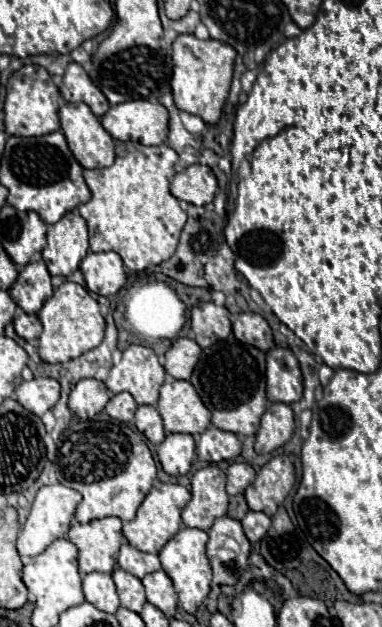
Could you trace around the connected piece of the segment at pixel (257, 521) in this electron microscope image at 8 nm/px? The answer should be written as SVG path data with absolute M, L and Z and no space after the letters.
M248 511L246 517L240 521L242 523L242 529L244 529L244 535L250 539L250 543L256 543L260 541L268 527L270 527L270 517L264 515L264 513L256 513L256 511Z

